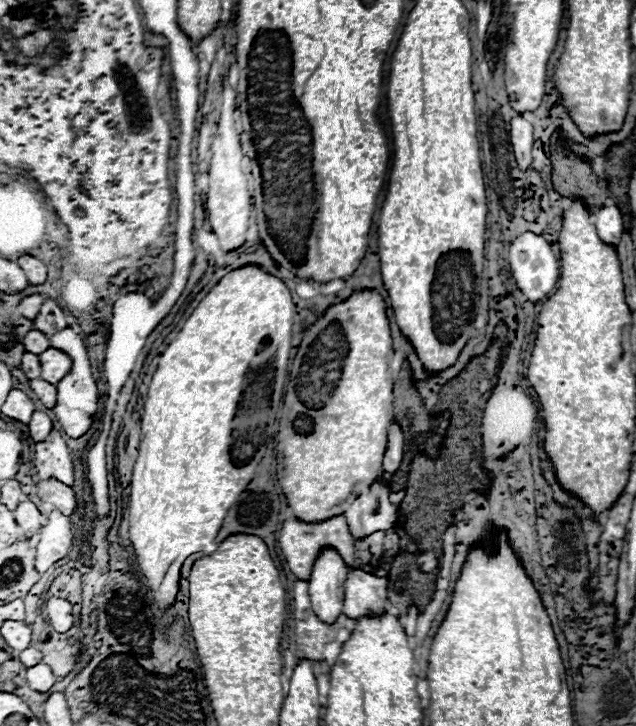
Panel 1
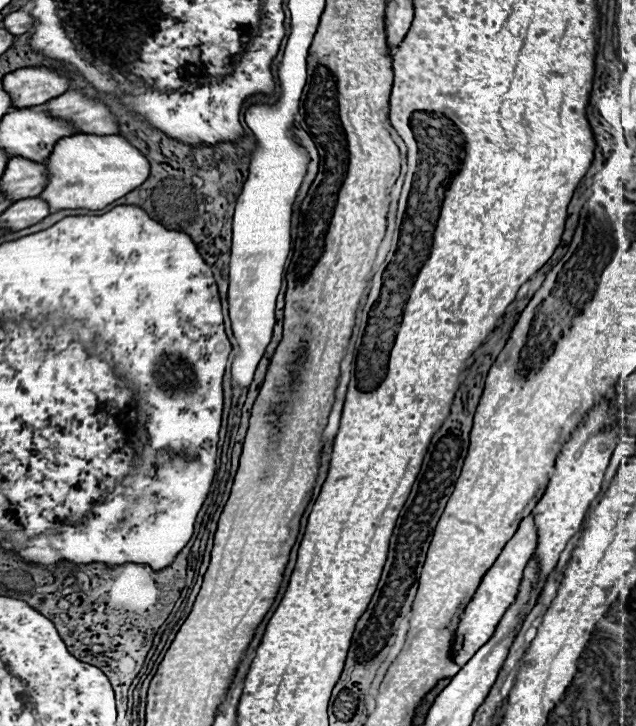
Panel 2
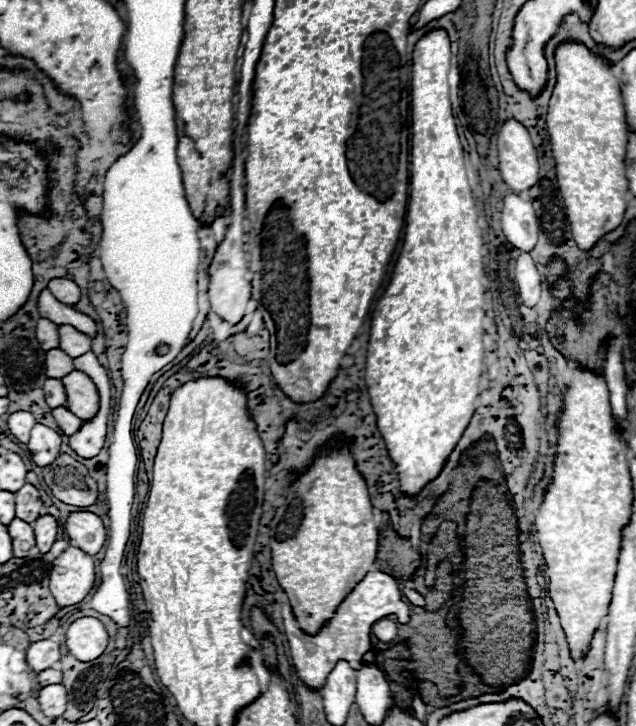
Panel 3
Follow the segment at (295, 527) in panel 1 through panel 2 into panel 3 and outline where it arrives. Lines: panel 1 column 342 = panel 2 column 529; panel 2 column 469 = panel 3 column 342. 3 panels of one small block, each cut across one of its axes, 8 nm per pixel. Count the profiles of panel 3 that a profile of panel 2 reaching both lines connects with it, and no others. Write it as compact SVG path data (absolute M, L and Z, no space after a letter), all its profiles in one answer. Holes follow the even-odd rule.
M374 570L372 574L366 574L366 578L348 594L348 598L342 602L342 608L336 610L336 616L328 622L328 626L322 630L320 636L310 638L304 636L292 616L290 606L286 604L282 610L284 616L284 628L290 644L290 654L292 654L292 664L300 680L306 684L306 688L318 692L324 688L326 678L330 670L334 670L336 662L346 660L354 662L360 660L368 650L370 650L370 634L372 634L372 624L378 622L380 618L388 614L396 614L398 623L407 624L410 619L410 605L402 602L402 592L398 582L384 572Z

